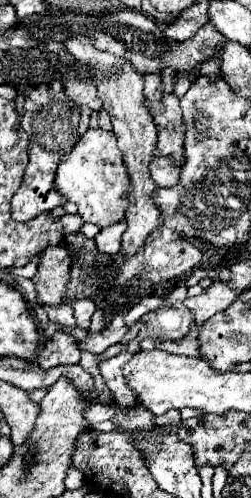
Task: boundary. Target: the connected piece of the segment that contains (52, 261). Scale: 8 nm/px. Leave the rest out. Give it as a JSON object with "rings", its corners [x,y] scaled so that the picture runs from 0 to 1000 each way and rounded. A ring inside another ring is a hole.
{"rings":[[[251,492],[187,496],[155,516],[155,540],[131,556],[155,612],[235,612],[275,568],[283,516]]]}

